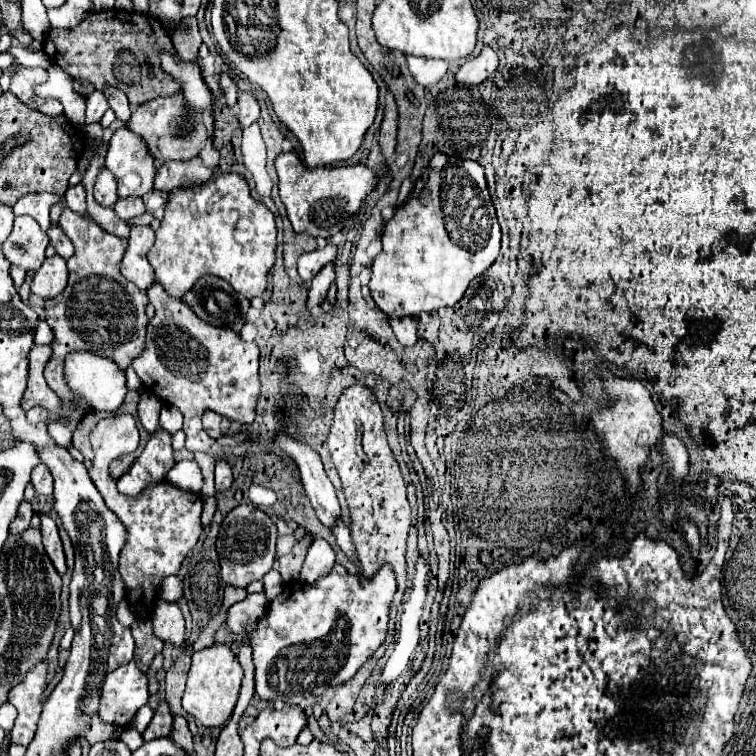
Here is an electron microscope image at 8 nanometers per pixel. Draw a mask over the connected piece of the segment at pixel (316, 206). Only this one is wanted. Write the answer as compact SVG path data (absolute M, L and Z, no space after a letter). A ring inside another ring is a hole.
M295 151L279 153L275 159L279 175L279 195L287 209L287 217L295 233L307 233L313 237L331 237L341 231L349 217L357 215L365 197L377 189L379 177L367 165L343 165L343 167L315 167L309 169L301 163Z

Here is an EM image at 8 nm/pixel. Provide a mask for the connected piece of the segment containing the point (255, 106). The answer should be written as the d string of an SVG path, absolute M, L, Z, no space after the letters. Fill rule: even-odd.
M243 91L239 95L239 103L237 105L239 105L239 111L241 111L239 113L239 123L243 127L249 127L251 123L255 123L259 119L259 103L251 93Z

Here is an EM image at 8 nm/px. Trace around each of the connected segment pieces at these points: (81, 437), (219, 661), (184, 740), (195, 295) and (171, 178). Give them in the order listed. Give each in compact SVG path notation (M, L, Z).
M79 423L79 427L73 433L73 447L79 449L85 459L93 461L93 451L91 451L91 443L89 443L89 431L95 427L95 423Z
M215 643L207 649L195 651L183 695L183 709L189 715L193 715L203 727L213 729L225 725L237 703L241 679L243 679L243 669L237 661L237 655L231 651L227 643Z
M175 717L173 721L173 741L177 743L177 747L181 749L187 749L187 747L193 747L193 735L187 727L187 721L183 717Z
M205 277L197 281L197 287L183 297L189 307L205 321L215 327L229 327L233 331L241 331L247 321L249 299L237 295L229 283L217 277Z
M201 157L191 161L173 161L165 163L157 171L155 189L157 191L173 191L177 187L189 187L189 185L201 185L207 183L213 177L213 169L203 165Z

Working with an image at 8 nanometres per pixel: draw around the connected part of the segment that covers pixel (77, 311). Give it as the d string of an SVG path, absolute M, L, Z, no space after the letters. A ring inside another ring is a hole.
M67 207L61 213L59 225L73 241L75 255L67 261L69 283L63 293L53 299L45 299L47 323L55 333L55 341L51 345L53 357L45 367L45 379L61 401L71 401L77 395L67 387L63 373L67 353L89 351L115 361L117 367L125 371L145 347L145 327L149 323L145 307L149 299L145 291L129 283L119 271L127 251L127 239L109 235L105 229L101 229L101 225L73 215L73 211Z

